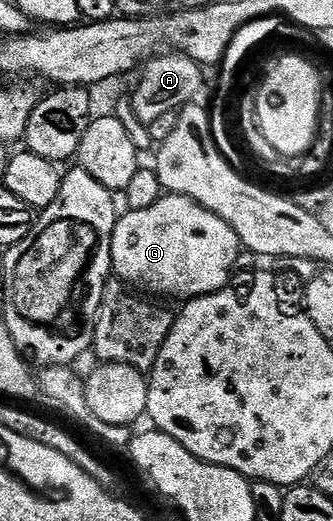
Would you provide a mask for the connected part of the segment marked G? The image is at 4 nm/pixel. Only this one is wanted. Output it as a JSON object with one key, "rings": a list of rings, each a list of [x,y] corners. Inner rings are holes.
{"rings":[[[175,194],[161,195],[152,206],[125,213],[117,219],[112,235],[115,279],[153,297],[173,296],[179,302],[228,287],[242,245],[236,231],[218,214],[188,196]]]}

